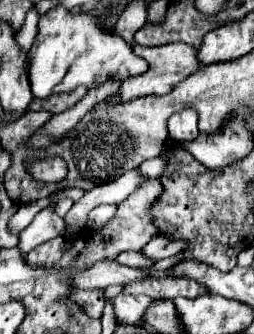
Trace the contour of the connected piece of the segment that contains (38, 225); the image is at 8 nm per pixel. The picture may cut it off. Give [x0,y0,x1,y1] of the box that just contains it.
[18,201,66,255]

